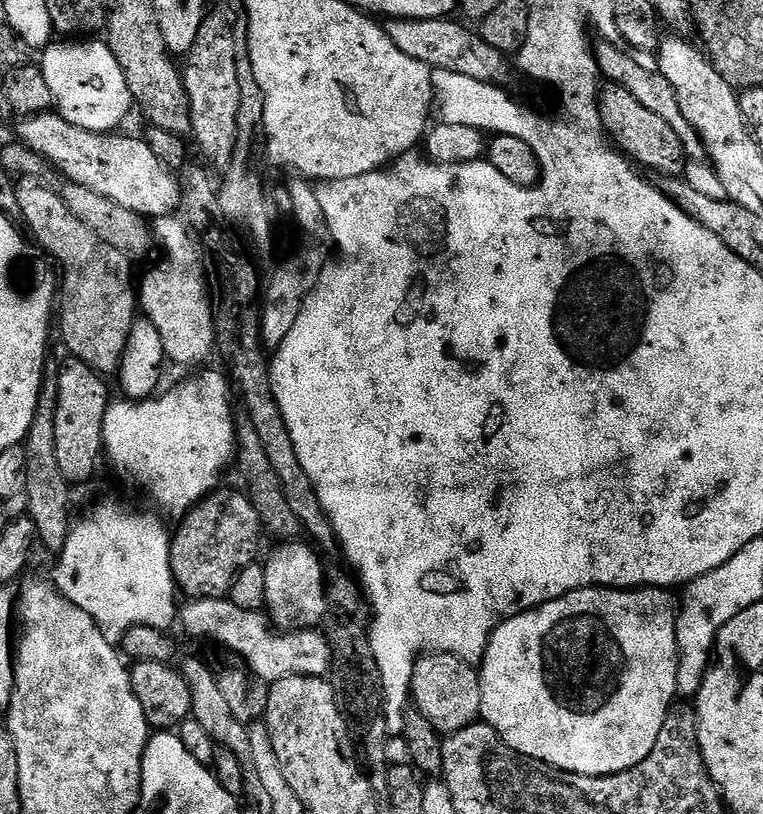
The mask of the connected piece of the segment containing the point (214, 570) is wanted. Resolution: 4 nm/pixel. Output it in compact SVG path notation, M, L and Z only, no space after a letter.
M218 488L196 504L179 524L169 543L177 589L192 600L225 597L239 571L257 559L262 529L253 504L243 491Z

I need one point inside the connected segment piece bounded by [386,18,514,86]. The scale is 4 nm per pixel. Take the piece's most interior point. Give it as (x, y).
(444, 44)

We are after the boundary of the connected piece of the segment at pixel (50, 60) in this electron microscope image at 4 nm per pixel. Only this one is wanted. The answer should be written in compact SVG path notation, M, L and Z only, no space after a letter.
M84 38L79 42L53 42L43 49L44 56L38 61L38 67L41 74L46 78L46 86L50 86L50 94L55 111L66 122L78 126L87 132L103 132L112 134L117 131L116 128L128 116L128 111L133 111L134 101L128 83L126 74L122 66L118 66L118 58L109 50L107 43L100 38Z

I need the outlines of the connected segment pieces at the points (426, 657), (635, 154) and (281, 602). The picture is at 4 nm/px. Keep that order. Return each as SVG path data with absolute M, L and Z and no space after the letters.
M441 652L424 654L417 659L416 665L412 667L410 696L414 701L415 711L420 712L442 736L452 735L477 723L480 716L482 694L477 669L463 660Z
M605 87L600 94L600 116L604 119L604 128L611 143L641 169L649 168L652 172L660 172L661 177L680 178L685 175L684 143L680 141L678 134L674 134L674 130L670 130L670 125L663 118L658 118L658 114L650 114L650 110L646 110L646 106L642 106L642 102L634 98L634 94L630 94L625 88Z
M280 542L276 549L268 556L268 561L263 561L265 570L265 600L263 607L266 615L273 625L282 632L302 632L315 629L323 625L324 616L328 612L328 599L324 593L326 587L326 568L320 565L321 557L308 542Z

